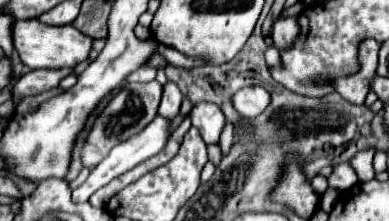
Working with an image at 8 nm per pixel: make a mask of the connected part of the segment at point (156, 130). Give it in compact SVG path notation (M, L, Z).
M156 116L140 134L136 134L134 138L128 138L126 142L122 142L122 144L118 144L118 146L114 146L112 148L112 152L90 172L90 176L86 178L86 182L82 184L82 186L78 186L74 192L72 192L72 202L74 204L80 204L80 202L86 202L98 188L102 188L102 186L106 186L110 180L114 180L116 176L120 176L120 174L124 174L124 172L128 172L130 168L134 168L136 164L140 164L140 162L144 162L146 158L152 158L152 156L156 156L156 154L160 154L162 150L164 150L164 146L166 146L166 142L168 142L168 138L170 138L170 126L172 126L172 120L168 120L168 118L162 118L162 116Z

